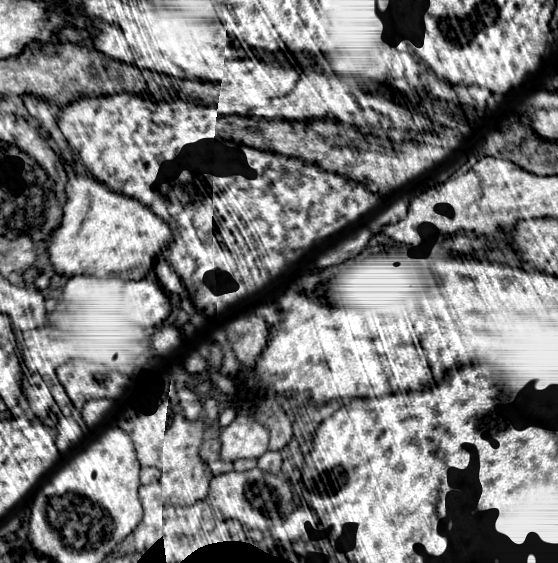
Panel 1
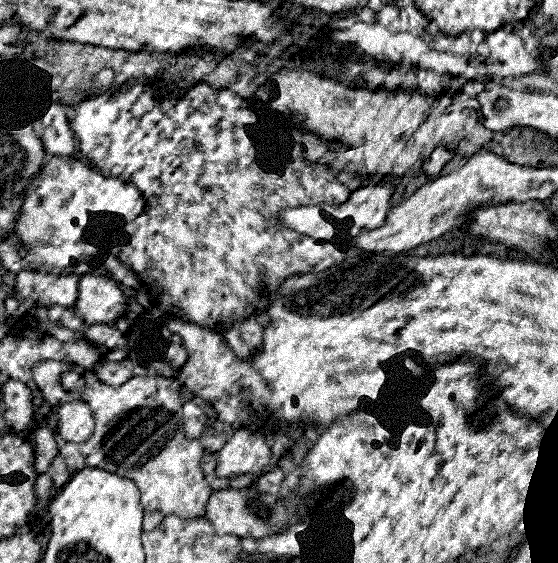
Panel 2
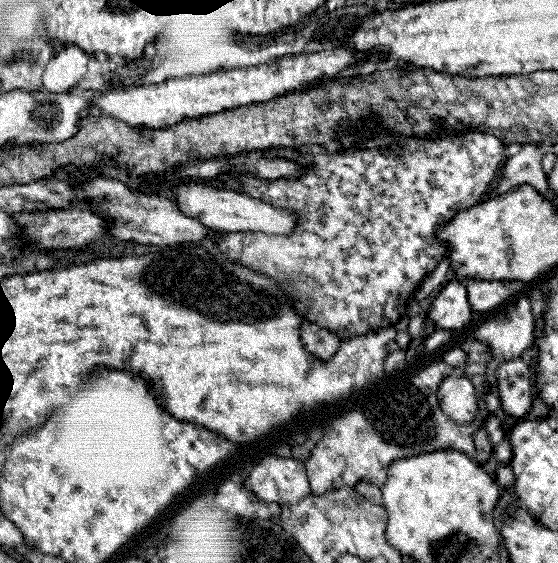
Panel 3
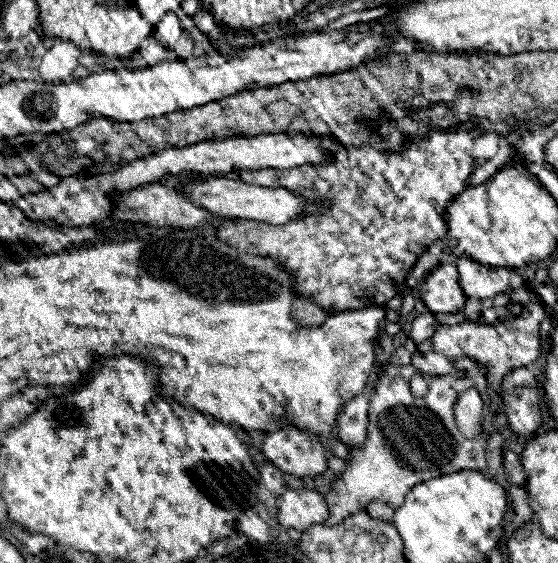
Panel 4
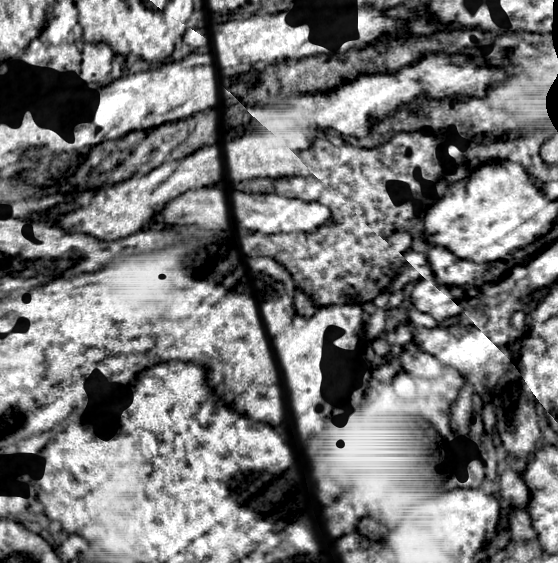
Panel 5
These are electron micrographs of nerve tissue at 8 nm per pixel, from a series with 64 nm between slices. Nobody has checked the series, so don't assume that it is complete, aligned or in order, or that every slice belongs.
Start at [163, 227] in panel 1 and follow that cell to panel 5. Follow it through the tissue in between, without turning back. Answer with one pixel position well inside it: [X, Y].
[496, 217]

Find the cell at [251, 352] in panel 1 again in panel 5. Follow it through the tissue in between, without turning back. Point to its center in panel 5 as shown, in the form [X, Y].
[306, 306]

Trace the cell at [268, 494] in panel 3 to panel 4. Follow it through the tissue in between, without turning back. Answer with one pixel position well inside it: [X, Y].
[300, 510]

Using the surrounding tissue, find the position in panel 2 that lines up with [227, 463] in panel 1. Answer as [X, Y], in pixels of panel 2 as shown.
[227, 474]

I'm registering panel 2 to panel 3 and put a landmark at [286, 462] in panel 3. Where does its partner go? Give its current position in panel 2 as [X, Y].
[229, 497]

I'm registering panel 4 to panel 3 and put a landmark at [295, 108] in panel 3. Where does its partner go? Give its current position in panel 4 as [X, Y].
[286, 95]

